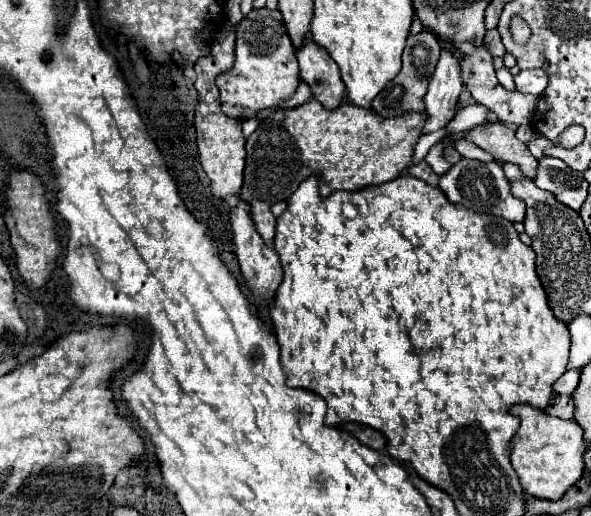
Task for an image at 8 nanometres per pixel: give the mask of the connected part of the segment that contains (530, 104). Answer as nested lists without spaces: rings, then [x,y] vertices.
[[[479,47],[479,53],[473,53],[473,55],[467,55],[465,59],[461,59],[461,71],[463,71],[463,83],[469,85],[473,99],[477,103],[487,105],[499,117],[499,121],[515,123],[515,125],[529,125],[533,121],[533,113],[537,109],[539,97],[519,93],[519,91],[507,91],[497,81],[497,75],[495,75],[495,69],[493,69],[493,63],[491,63],[491,55],[485,47]]]

